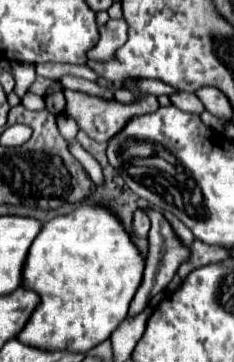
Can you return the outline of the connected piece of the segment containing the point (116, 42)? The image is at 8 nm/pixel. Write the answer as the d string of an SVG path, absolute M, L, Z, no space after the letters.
M109 18L109 22L99 28L99 34L101 34L101 40L89 52L89 60L103 60L105 62L105 60L111 60L111 54L127 42L125 18L119 18L119 20Z

